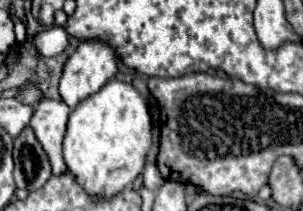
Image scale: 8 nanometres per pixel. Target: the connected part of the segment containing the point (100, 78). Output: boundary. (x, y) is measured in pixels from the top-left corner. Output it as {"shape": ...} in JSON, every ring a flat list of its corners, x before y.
{"shape":[[84,40,64,64,60,96,70,108,76,108,84,98,114,78,116,72,114,48,102,40]]}

